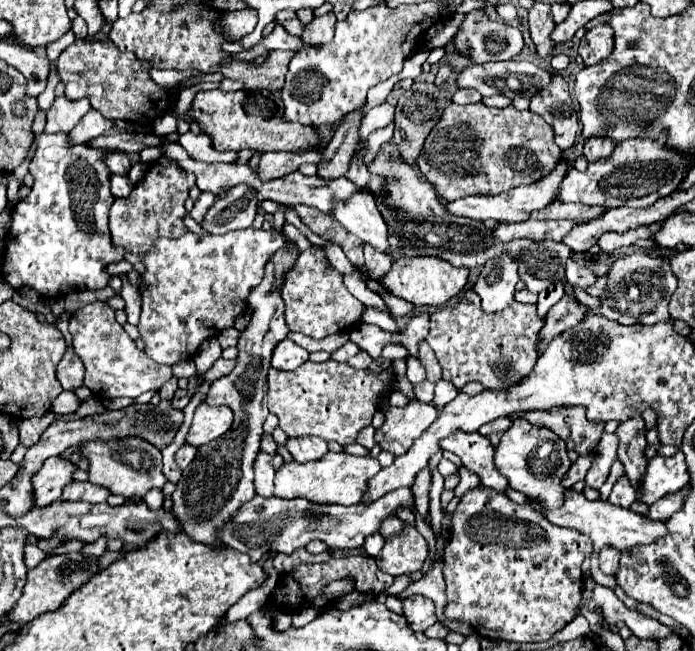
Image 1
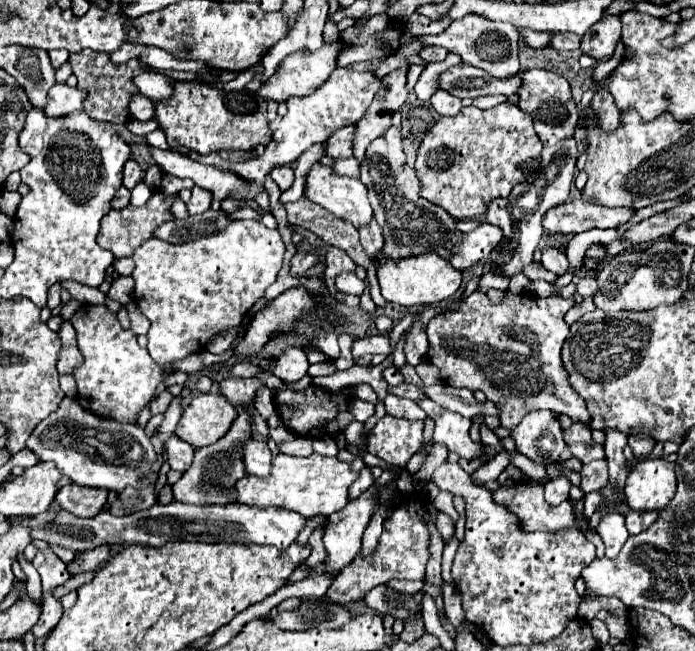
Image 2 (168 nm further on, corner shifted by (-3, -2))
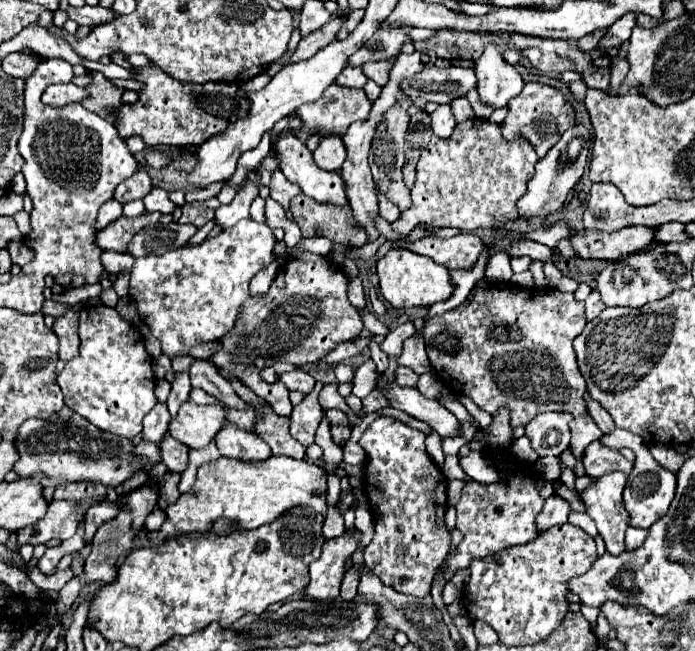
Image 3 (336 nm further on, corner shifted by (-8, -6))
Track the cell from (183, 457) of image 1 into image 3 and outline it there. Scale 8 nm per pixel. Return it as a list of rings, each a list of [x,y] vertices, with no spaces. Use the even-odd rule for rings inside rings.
[[[165,438],[163,446],[161,446],[161,456],[163,462],[167,462],[167,468],[171,472],[185,472],[189,466],[189,448],[183,446],[179,440],[175,438]]]

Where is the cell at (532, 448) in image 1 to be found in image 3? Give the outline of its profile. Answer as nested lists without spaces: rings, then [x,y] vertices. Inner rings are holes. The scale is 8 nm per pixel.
[[[545,412],[545,414],[539,414],[525,426],[525,436],[531,440],[533,450],[539,456],[561,456],[561,452],[569,444],[569,422],[571,420],[573,418],[567,412]]]

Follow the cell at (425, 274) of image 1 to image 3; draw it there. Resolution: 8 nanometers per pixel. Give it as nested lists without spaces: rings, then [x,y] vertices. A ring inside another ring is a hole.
[[[405,248],[389,250],[387,256],[377,262],[377,276],[383,298],[395,308],[431,306],[435,302],[443,302],[451,298],[455,290],[455,284],[451,282],[451,274],[445,266],[439,266],[435,260],[421,254],[413,254],[411,250]]]

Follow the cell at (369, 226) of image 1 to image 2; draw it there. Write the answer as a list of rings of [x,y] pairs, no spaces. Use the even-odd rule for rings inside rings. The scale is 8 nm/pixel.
[[[320,162],[312,164],[312,168],[306,174],[306,182],[304,182],[304,196],[320,206],[324,206],[328,212],[332,212],[334,216],[352,222],[354,226],[362,226],[368,224],[372,218],[372,206],[368,202],[368,190],[366,186],[358,180],[358,178],[350,178],[350,176],[342,176],[336,174],[332,168],[322,166]]]

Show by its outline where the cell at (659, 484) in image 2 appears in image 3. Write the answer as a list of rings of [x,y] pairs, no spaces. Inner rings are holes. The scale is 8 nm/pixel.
[[[616,428],[614,431],[603,434],[599,439],[600,443],[611,449],[621,450],[622,448],[630,448],[636,455],[635,466],[633,472],[629,474],[625,492],[623,492],[623,500],[625,500],[625,508],[631,516],[631,526],[639,526],[639,528],[649,528],[651,524],[655,524],[663,514],[667,514],[671,498],[675,494],[675,474],[661,468],[649,451],[648,446],[643,442],[640,436],[629,431]]]

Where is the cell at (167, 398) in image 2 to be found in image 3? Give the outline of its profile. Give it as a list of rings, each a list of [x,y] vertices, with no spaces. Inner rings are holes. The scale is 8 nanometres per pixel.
[[[161,402],[155,404],[155,408],[143,418],[143,438],[151,442],[159,442],[159,438],[163,438],[163,434],[169,428],[169,420],[171,420],[171,414],[167,406]]]

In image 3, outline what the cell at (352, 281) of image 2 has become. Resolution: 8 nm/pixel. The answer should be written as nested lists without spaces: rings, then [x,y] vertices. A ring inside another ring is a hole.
[[[307,252],[287,262],[279,270],[271,290],[265,296],[249,298],[247,306],[243,306],[243,318],[235,324],[235,330],[221,338],[223,346],[211,358],[219,374],[225,378],[239,378],[259,398],[267,400],[277,414],[289,416],[293,404],[289,402],[287,387],[281,381],[273,384],[263,382],[259,372],[279,360],[293,364],[317,362],[341,342],[359,336],[363,324],[357,308],[353,308],[347,300],[347,284],[349,280],[343,270],[337,270],[337,264],[323,256]]]

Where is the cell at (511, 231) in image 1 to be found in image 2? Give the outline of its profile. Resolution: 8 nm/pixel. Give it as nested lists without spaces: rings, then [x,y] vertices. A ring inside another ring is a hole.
[[[482,222],[476,230],[466,232],[458,246],[450,248],[450,264],[452,268],[464,272],[470,266],[474,266],[480,260],[486,260],[492,252],[492,248],[496,248],[496,244],[502,238],[502,230],[494,224]]]

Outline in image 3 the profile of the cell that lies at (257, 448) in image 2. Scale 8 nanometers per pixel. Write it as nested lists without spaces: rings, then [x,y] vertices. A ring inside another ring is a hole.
[[[231,424],[223,426],[223,430],[215,436],[221,456],[241,460],[241,462],[265,462],[271,458],[271,448],[255,434],[239,430]]]

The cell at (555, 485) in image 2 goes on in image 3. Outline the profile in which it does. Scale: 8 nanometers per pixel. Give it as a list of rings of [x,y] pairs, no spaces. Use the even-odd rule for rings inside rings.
[[[557,494],[549,496],[549,498],[545,500],[545,506],[543,506],[541,514],[537,516],[537,524],[541,526],[541,532],[549,530],[551,526],[565,524],[569,512],[571,512],[571,504],[569,504],[565,498],[561,498],[561,496],[557,496]]]

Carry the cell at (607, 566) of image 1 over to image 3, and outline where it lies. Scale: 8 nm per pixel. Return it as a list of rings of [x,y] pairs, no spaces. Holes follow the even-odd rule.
[[[611,472],[581,492],[587,514],[595,520],[609,554],[621,554],[625,550],[625,530],[629,526],[629,514],[623,506],[625,482],[627,476],[623,472]]]

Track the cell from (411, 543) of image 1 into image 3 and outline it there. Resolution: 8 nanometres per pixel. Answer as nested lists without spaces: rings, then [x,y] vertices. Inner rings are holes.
[[[377,418],[361,436],[369,462],[365,464],[363,488],[369,498],[369,508],[375,516],[375,538],[365,548],[365,566],[385,586],[403,594],[429,594],[435,570],[449,554],[451,534],[443,522],[447,512],[447,478],[425,450],[425,432],[415,430],[395,418]]]

